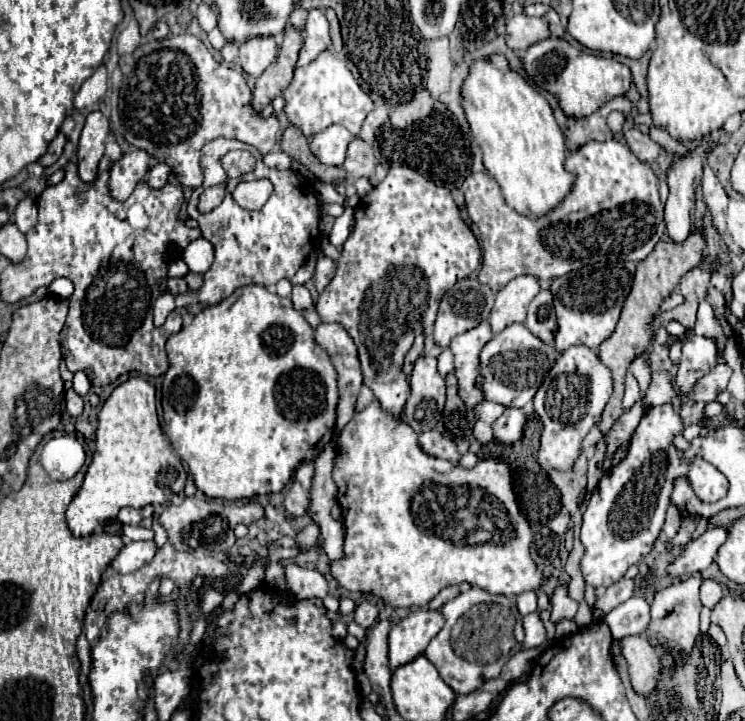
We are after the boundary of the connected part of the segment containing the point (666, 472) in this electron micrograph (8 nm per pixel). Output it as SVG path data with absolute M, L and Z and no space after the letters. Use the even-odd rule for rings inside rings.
M670 404L654 406L642 416L638 428L634 430L626 458L618 466L610 468L600 480L590 498L588 510L584 512L580 532L580 540L586 548L580 564L586 584L598 588L618 582L630 564L638 564L652 550L664 524L676 476L686 474L696 496L704 502L716 502L726 496L728 482L718 468L702 460L680 460L680 452L672 446L672 438L682 434L682 430L682 420Z

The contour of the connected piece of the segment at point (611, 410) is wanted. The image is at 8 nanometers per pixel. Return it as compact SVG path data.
M694 232L690 234L682 244L664 240L658 242L658 246L650 252L650 258L644 258L638 266L636 266L636 274L634 274L634 284L632 290L622 306L622 316L620 322L614 330L614 334L604 340L598 348L598 358L602 364L606 364L612 372L612 382L614 382L614 392L602 412L602 420L598 427L600 431L606 435L614 422L620 418L622 414L622 396L624 396L624 380L626 380L626 370L630 368L632 360L642 356L648 346L654 340L654 332L652 332L652 318L656 312L660 312L660 304L666 296L670 296L674 292L674 288L680 284L680 278L692 270L694 266L698 266L702 262L702 250L704 250L706 242L702 238L702 232Z

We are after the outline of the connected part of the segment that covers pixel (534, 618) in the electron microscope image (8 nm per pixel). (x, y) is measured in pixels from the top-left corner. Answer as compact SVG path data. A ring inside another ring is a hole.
M538 610L532 612L532 614L526 614L524 616L524 642L522 642L522 648L538 648L544 640L546 640L546 630L544 630L544 624L540 620L540 614Z

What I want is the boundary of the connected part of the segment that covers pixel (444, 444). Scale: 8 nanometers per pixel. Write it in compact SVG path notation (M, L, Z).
M430 430L430 432L422 432L420 434L420 446L428 452L428 454L434 454L436 458L446 458L454 464L458 464L460 460L460 454L456 450L456 444L454 440L446 438L442 432L438 430Z

